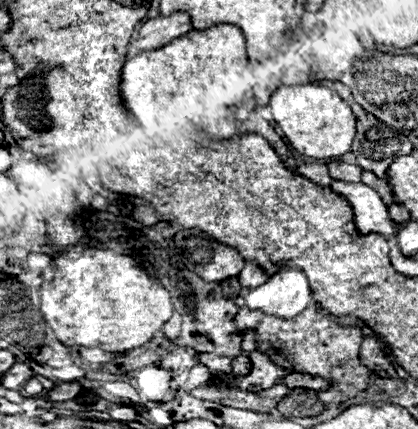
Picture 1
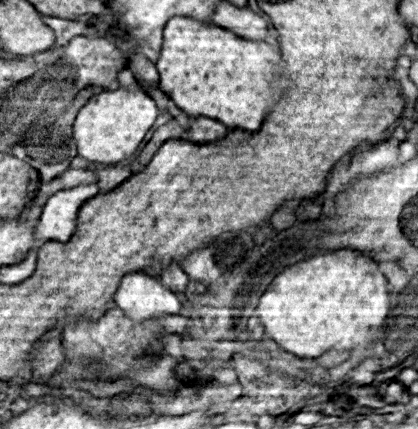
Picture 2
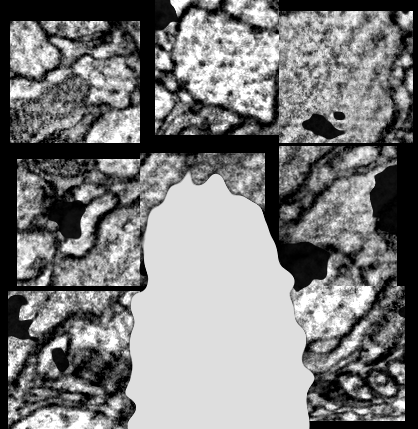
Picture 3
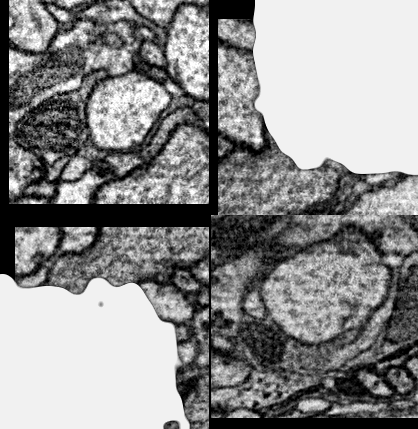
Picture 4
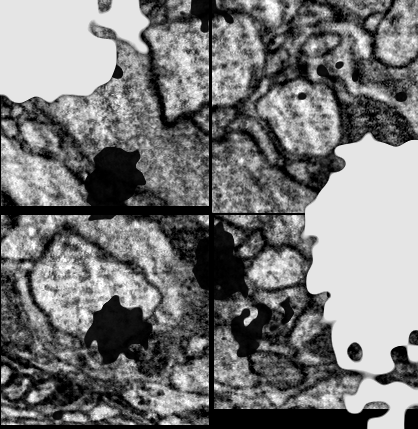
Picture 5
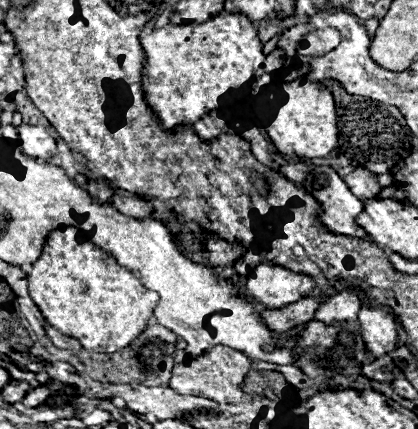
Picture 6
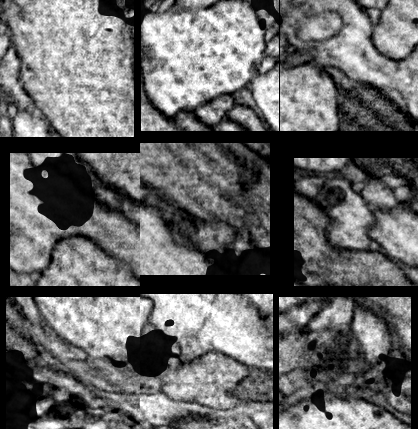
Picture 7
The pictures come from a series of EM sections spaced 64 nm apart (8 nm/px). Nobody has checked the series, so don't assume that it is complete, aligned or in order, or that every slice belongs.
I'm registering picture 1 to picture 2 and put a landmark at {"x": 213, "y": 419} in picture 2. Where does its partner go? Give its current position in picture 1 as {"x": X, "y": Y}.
{"x": 214, "y": 413}

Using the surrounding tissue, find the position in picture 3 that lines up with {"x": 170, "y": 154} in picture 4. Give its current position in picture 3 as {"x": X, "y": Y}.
{"x": 147, "y": 175}

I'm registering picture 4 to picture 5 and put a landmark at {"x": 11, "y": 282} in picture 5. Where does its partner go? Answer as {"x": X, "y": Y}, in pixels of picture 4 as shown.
{"x": 408, "y": 274}

